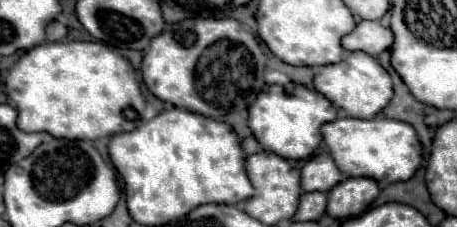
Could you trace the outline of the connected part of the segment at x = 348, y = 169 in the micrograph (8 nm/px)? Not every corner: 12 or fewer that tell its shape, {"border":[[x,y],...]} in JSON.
{"border":[[383,116],[341,118],[321,134],[345,176],[413,178],[421,142]]}

